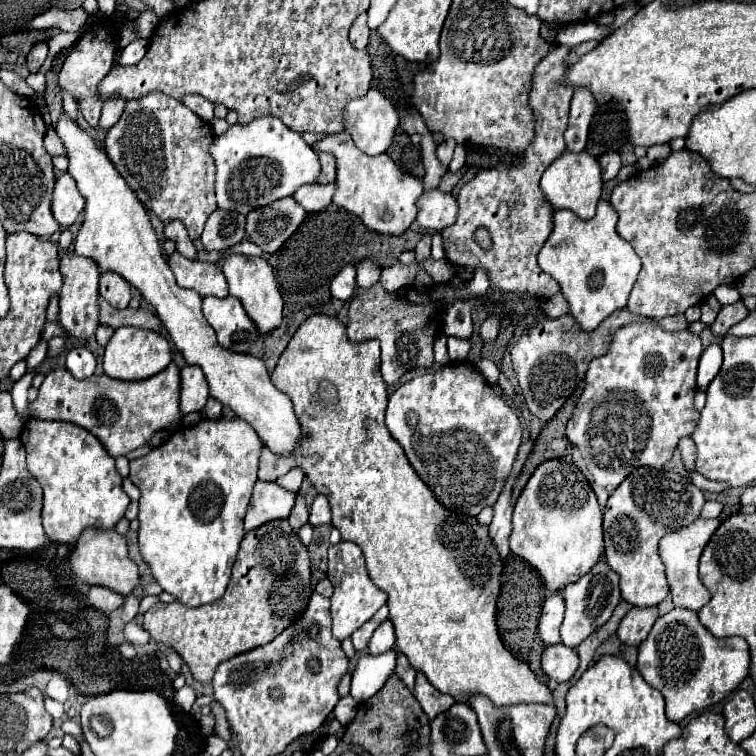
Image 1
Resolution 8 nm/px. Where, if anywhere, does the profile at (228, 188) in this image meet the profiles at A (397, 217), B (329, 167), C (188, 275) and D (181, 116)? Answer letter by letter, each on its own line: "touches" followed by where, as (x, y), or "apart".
A: touches (313, 150)
B: touches (319, 169)
C: apart
D: touches (215, 170)

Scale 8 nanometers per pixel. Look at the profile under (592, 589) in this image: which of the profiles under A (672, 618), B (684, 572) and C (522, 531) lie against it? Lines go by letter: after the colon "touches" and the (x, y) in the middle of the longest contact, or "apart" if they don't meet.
A: apart
B: apart
C: touches (582, 576)

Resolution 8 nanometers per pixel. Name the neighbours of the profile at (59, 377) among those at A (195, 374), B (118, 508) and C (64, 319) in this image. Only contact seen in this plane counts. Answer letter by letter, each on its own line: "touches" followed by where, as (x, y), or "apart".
A: touches (179, 394)
B: touches (79, 426)
C: apart

